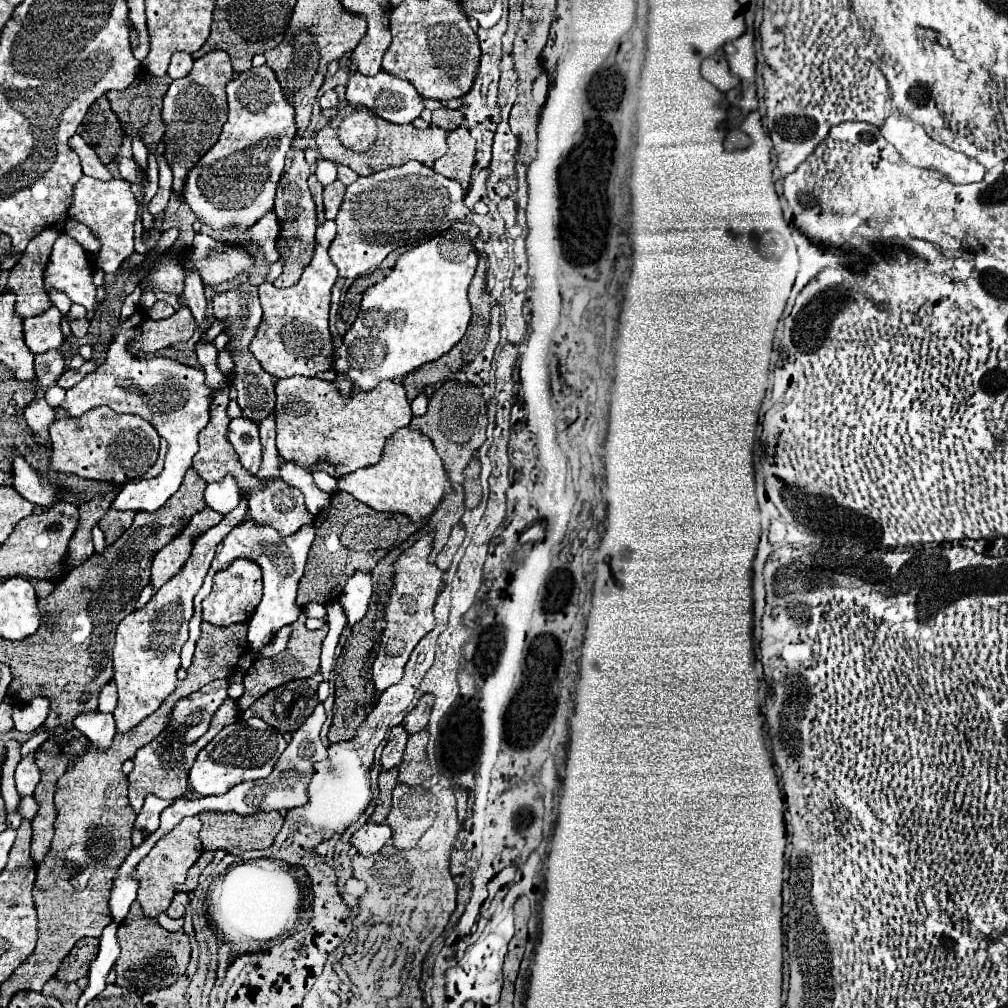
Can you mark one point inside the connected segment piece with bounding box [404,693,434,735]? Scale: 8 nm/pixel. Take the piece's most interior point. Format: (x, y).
(417, 719)

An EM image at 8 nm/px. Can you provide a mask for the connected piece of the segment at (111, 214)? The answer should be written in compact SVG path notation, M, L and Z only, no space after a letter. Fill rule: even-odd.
M84 175L74 187L68 217L88 225L90 231L100 237L102 249L96 255L96 265L104 269L104 273L116 273L120 263L134 253L134 225L138 219L136 211L138 211L138 203L134 199L134 193L130 191L130 183L124 179L100 181Z

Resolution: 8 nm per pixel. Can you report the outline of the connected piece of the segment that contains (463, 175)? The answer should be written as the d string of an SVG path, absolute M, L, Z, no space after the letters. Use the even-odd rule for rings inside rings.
M458 127L448 135L448 153L434 163L434 171L446 177L454 177L466 189L470 183L470 173L474 167L476 141L470 137L468 129Z

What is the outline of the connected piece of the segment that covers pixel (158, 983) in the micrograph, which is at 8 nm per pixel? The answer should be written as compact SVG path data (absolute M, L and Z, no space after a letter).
M132 905L130 913L118 927L118 941L122 947L120 957L116 959L116 983L120 987L138 991L138 993L150 993L156 989L170 987L188 967L190 961L190 939L186 933L178 931L166 931L164 927L158 925L156 919L144 917L144 911L140 905Z

